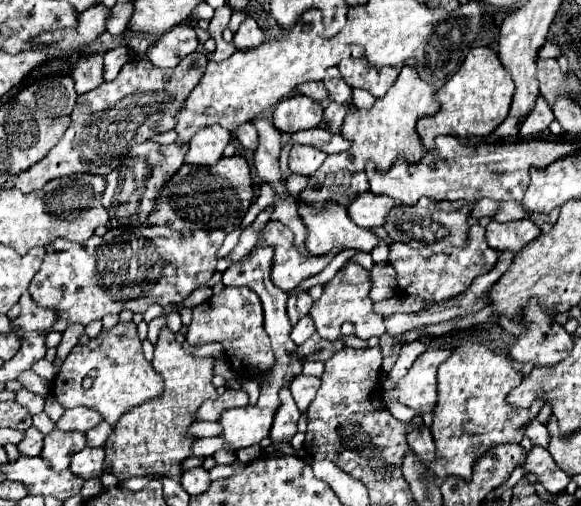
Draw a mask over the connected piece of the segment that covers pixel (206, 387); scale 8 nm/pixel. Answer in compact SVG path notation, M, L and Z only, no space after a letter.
M168 327L162 329L158 343L154 345L154 371L164 379L164 395L134 411L128 411L116 423L112 435L108 437L104 471L116 475L120 481L130 477L170 477L180 483L182 461L192 455L192 443L196 441L188 435L188 427L196 421L196 411L206 399L216 399L218 393L212 387L212 359L210 357L190 357L184 353L182 345L176 341Z

